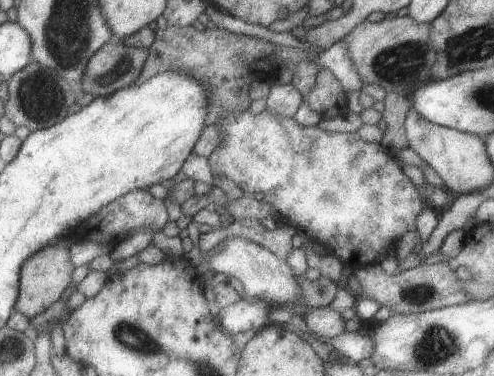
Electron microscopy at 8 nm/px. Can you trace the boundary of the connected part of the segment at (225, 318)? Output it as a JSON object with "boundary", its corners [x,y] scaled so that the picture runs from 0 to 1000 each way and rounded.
{"boundary":[[[488,790],[484,803],[443,819],[433,848],[449,875],[468,891],[490,886],[504,875],[522,880],[545,856],[538,832],[553,819],[547,809],[530,803],[538,809],[538,816],[536,811],[528,816],[524,803],[518,809],[498,806]]]}

